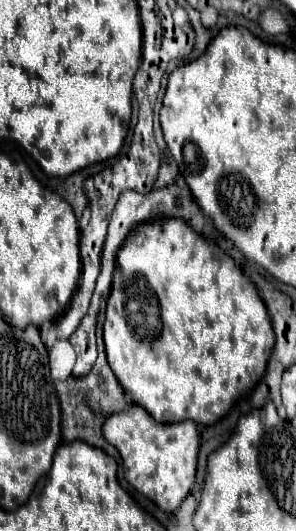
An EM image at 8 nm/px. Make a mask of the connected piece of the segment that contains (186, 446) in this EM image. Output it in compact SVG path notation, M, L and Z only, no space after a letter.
M133 403L107 417L103 423L103 437L119 449L129 485L149 497L163 511L173 511L181 505L193 485L197 469L199 433L193 421L157 423L141 405Z

